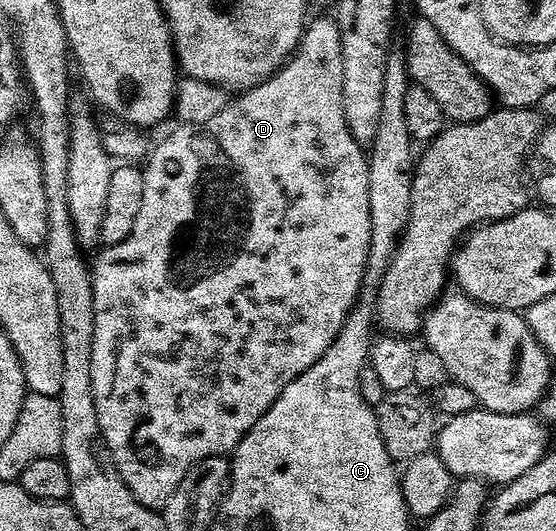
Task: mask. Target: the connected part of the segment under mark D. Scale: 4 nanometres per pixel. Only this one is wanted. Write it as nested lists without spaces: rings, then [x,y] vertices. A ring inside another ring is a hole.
[[[335,17],[316,18],[307,23],[304,33],[300,35],[300,45],[296,47],[294,53],[277,69],[268,75],[267,78],[249,85],[247,89],[233,97],[218,112],[218,116],[210,116],[202,124],[190,124],[185,122],[177,125],[177,130],[173,134],[168,134],[160,143],[151,147],[147,155],[146,163],[143,167],[144,179],[142,180],[142,208],[138,208],[138,220],[134,220],[134,228],[126,240],[122,240],[113,246],[104,246],[101,254],[97,256],[96,262],[91,263],[92,287],[94,288],[94,356],[90,364],[90,376],[94,384],[94,408],[98,412],[98,420],[102,428],[102,436],[112,453],[114,464],[122,476],[122,480],[130,488],[130,492],[146,508],[160,512],[163,511],[166,500],[182,484],[186,472],[194,464],[198,464],[204,458],[219,458],[228,456],[235,451],[236,446],[246,436],[246,432],[256,423],[260,417],[267,412],[278,400],[282,388],[290,384],[306,368],[310,368],[330,348],[330,344],[338,336],[346,316],[356,305],[360,291],[364,284],[364,269],[366,260],[370,252],[370,192],[368,191],[368,160],[365,147],[356,142],[350,136],[350,130],[346,128],[346,116],[342,112],[342,44],[340,43],[340,29],[336,23]]]

